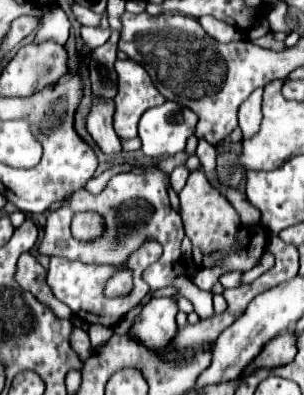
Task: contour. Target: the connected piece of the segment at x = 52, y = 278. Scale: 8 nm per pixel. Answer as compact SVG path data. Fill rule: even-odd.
M151 241L151 243L145 243L139 251L135 251L135 255L131 255L129 259L129 267L135 271L135 287L133 287L133 293L129 297L121 297L121 299L107 299L103 297L103 285L105 281L113 275L113 267L107 267L107 265L85 265L85 263L79 263L79 261L69 261L69 259L51 259L49 263L49 271L47 271L47 285L51 287L53 295L65 303L73 315L77 315L79 319L87 321L87 323L101 323L105 327L115 327L119 323L119 319L129 311L133 309L143 297L145 293L149 293L149 285L143 281L143 271L153 265L159 257L161 257L163 249L159 243Z

